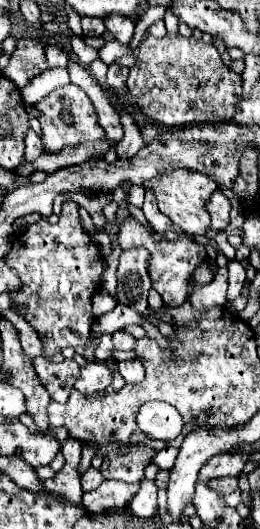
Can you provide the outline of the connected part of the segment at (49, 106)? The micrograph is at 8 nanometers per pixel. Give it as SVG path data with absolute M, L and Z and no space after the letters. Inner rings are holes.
M70 83L62 89L54 89L36 107L44 113L40 117L40 123L42 123L42 143L44 143L46 153L60 151L66 145L78 145L82 141L96 141L96 139L106 137L104 129L100 127L100 123L96 119L90 99L84 95L84 91L78 85Z

